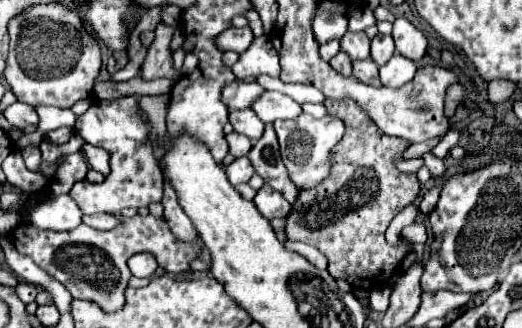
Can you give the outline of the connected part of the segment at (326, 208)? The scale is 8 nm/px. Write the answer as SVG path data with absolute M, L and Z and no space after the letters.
M326 98L324 106L328 114L344 122L346 132L330 150L330 176L314 188L298 190L292 212L286 216L286 238L316 246L328 258L328 272L332 278L346 280L356 290L380 290L406 256L404 248L386 242L384 232L392 218L412 204L420 192L416 176L404 174L394 166L402 160L410 142L386 136L356 102Z

